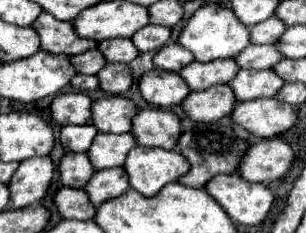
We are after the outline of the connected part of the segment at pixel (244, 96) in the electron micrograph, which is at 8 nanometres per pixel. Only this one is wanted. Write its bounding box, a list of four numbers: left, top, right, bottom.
[229,69,285,101]

